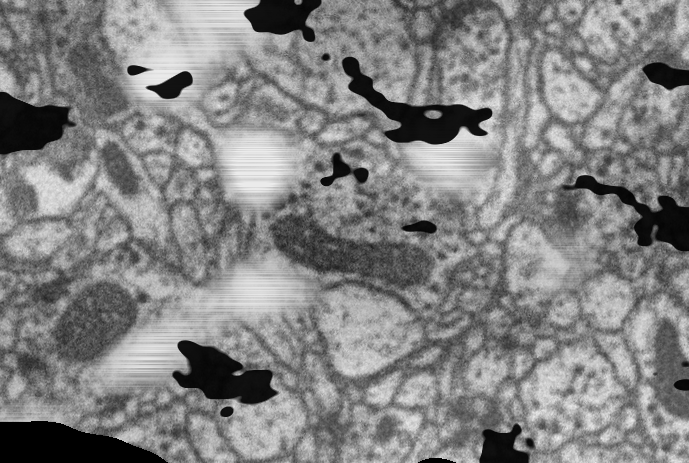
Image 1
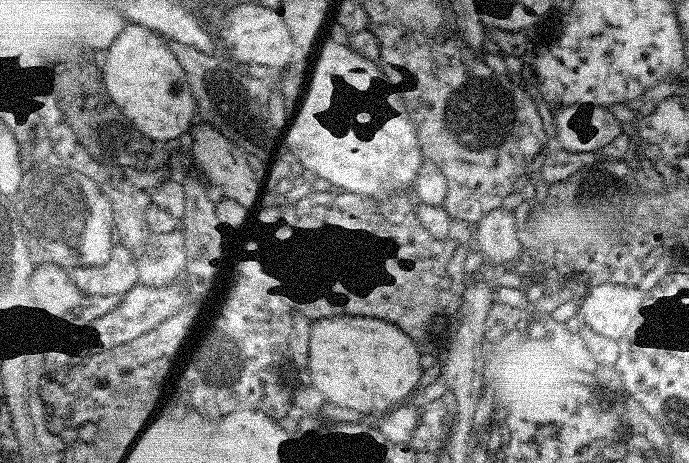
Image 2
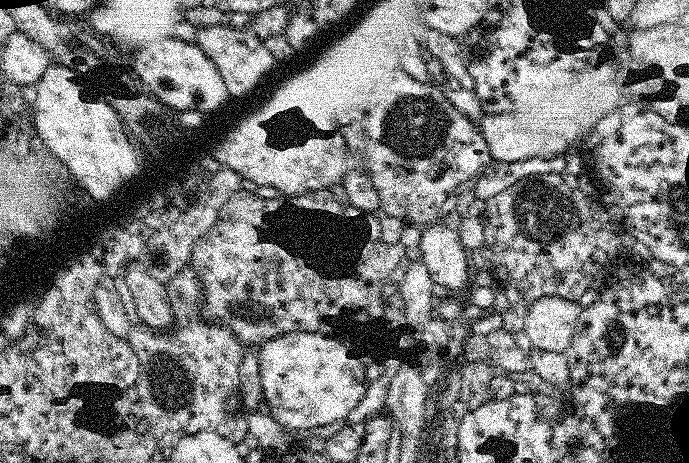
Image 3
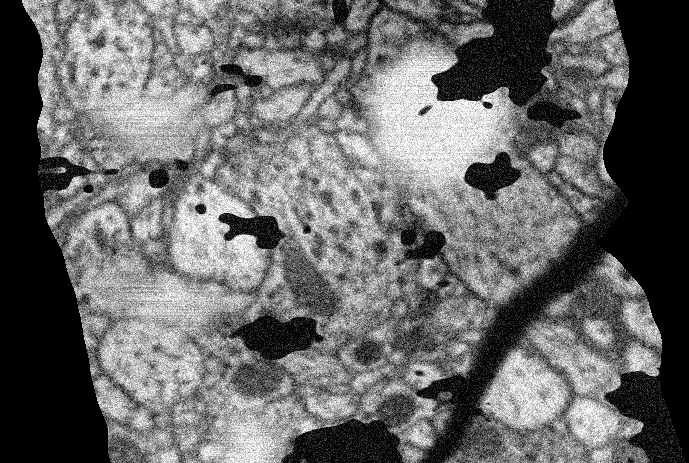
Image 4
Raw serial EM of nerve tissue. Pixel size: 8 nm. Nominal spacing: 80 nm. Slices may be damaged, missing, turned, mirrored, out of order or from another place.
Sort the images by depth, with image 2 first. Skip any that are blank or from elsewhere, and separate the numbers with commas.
2, 3, 4, 1

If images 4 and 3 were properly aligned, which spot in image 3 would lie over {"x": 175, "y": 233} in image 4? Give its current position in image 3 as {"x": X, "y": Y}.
{"x": 327, "y": 420}

